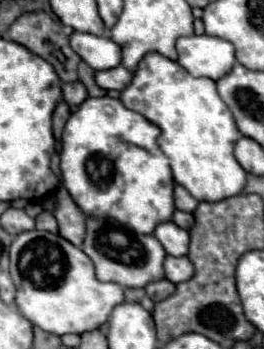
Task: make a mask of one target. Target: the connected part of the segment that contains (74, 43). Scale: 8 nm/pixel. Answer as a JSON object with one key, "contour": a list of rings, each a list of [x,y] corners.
{"contour":[[[74,32],[70,36],[70,46],[94,70],[116,68],[122,60],[122,48],[108,36]]]}

